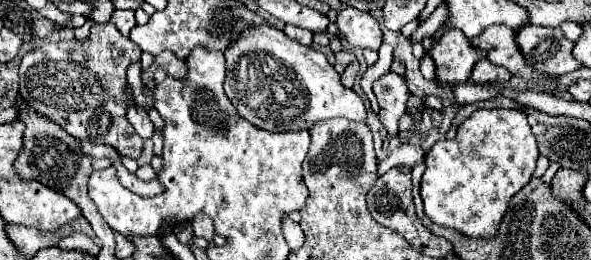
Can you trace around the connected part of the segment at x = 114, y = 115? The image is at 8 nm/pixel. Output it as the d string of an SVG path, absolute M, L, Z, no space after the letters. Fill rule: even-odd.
M112 22L94 24L90 30L90 42L84 44L82 40L70 42L48 42L38 46L34 52L26 54L20 64L20 96L36 108L38 112L46 114L50 120L58 122L68 134L74 138L90 140L94 144L108 144L116 148L122 156L138 158L142 152L142 138L126 120L126 70L132 62L140 60L142 50L126 36L122 36Z

